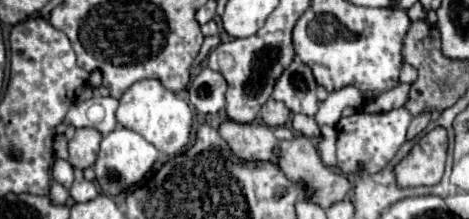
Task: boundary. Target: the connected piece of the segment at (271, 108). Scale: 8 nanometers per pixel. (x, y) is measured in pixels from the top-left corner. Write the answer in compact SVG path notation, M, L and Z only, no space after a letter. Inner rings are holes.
M268 99L262 109L260 109L260 119L268 125L268 127L280 127L286 125L290 119L290 109L286 109L286 105L282 105L280 101Z

